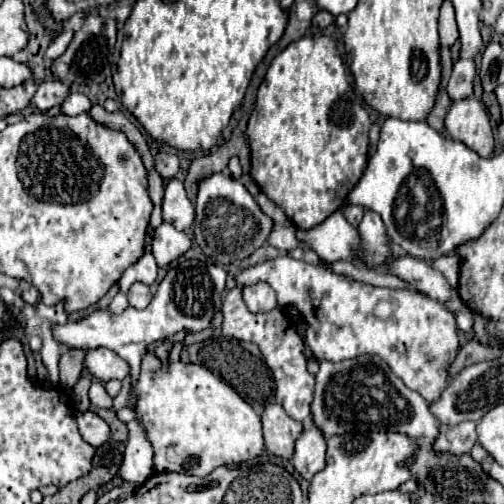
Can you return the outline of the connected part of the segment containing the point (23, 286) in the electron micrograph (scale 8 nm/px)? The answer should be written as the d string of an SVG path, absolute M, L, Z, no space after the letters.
M19 281L19 289L21 289L21 297L25 303L29 305L35 305L41 301L41 295L39 291L35 291L35 287L31 283L25 283L25 281Z

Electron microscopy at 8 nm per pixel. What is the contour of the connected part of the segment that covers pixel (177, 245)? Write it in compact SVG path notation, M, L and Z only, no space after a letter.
M161 223L153 233L153 255L159 267L167 267L171 261L181 257L191 247L191 239L183 233L171 227L171 223Z

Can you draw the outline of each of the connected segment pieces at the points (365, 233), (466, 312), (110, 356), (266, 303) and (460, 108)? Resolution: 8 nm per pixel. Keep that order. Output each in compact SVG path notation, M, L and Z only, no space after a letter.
M365 209L363 221L359 223L359 235L361 235L361 247L365 249L365 253L361 253L359 257L365 259L371 267L381 265L389 257L389 247L387 247L389 237L385 233L381 217L375 211Z
M464 304L460 312L456 315L456 323L459 330L463 332L471 332L475 315L476 313Z
M109 349L87 351L85 367L89 369L89 373L93 377L97 377L103 383L107 383L111 379L121 381L121 379L125 379L129 375L129 363L125 359L121 359L117 353L109 351Z
M255 283L243 287L243 301L251 313L263 313L277 307L275 291L267 283Z
M475 97L453 101L445 117L445 129L455 141L465 143L481 157L493 153L493 131L485 105Z

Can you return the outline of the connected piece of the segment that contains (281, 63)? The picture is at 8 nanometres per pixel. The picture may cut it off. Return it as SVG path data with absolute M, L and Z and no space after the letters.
M307 35L293 41L273 59L259 87L255 111L245 133L251 147L251 177L299 229L311 229L343 207L367 167L371 121L363 101L353 97L337 41L329 35Z

